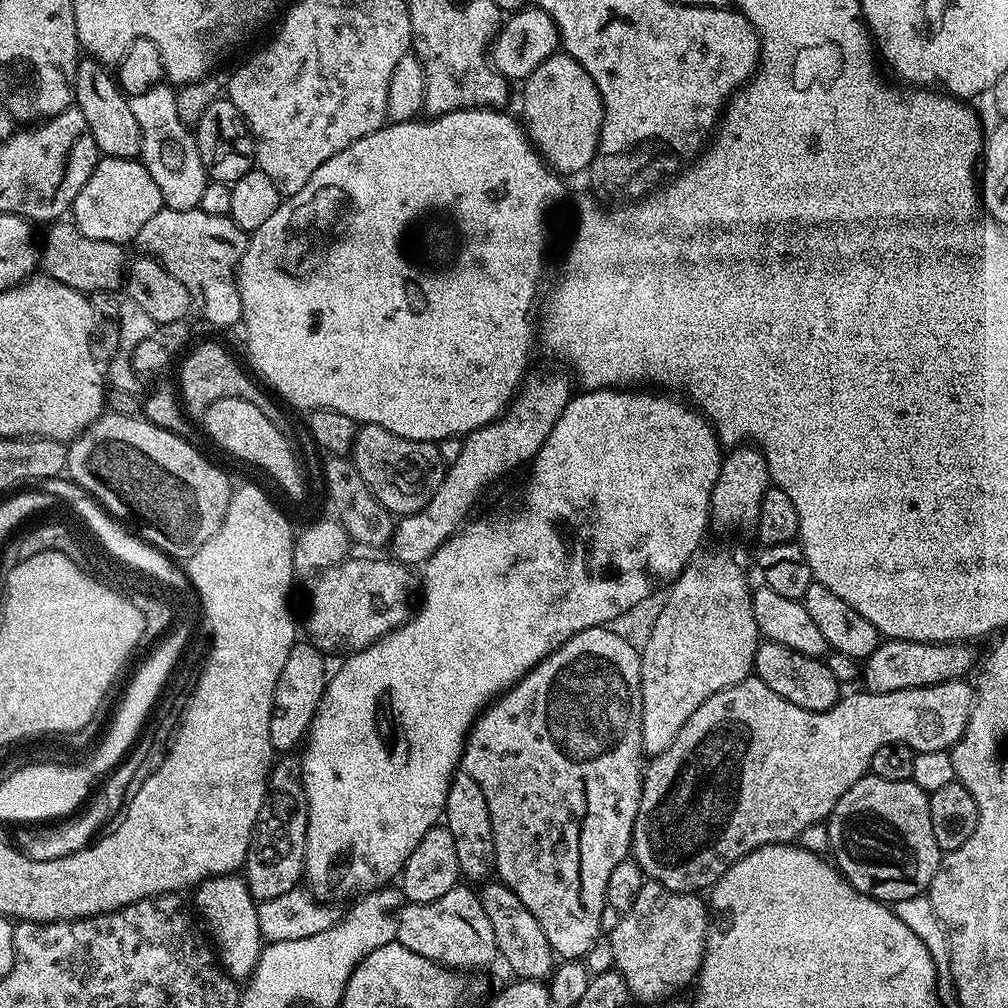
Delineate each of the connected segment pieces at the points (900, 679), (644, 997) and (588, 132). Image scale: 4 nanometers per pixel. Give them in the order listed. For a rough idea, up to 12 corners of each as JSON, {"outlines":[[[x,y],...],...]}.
{"outlines":[[[881,639],[862,664],[869,692],[967,677],[968,642]],[[645,882],[610,933],[644,1004],[691,985],[710,908]],[[573,56],[522,88],[522,124],[564,178],[591,169],[604,103]]]}

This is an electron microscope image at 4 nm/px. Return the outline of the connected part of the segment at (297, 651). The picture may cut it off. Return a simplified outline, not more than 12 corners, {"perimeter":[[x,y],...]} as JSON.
{"perimeter":[[315,643],[293,644],[272,699],[280,754],[307,737],[330,676]]}

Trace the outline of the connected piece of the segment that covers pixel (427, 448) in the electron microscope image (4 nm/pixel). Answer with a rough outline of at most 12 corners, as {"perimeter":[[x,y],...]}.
{"perimeter":[[357,427],[350,459],[396,518],[422,510],[446,462],[433,441]]}

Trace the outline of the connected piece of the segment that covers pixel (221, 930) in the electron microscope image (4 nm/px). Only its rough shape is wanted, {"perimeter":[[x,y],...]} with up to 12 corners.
{"perimeter":[[240,874],[195,889],[219,963],[247,981],[260,957],[257,899]]}

